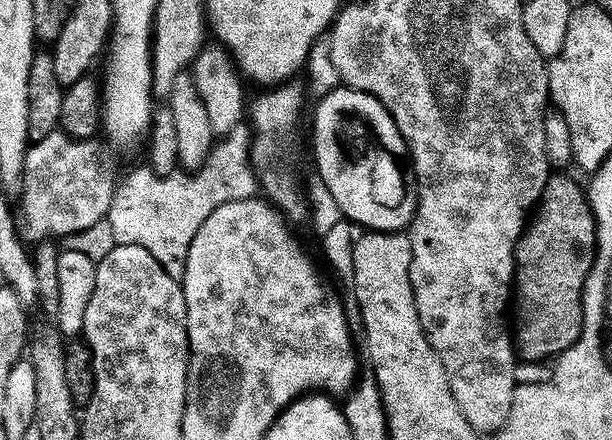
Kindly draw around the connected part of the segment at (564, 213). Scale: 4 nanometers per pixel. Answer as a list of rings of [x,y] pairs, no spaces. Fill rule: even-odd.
[[[568,174],[549,175],[548,185],[544,187],[524,231],[520,233],[514,257],[515,354],[520,358],[527,357],[529,340],[532,343],[531,359],[539,362],[559,357],[560,353],[578,342],[582,334],[582,290],[596,261],[596,215],[588,205],[588,194],[582,184],[574,177],[564,175]]]

